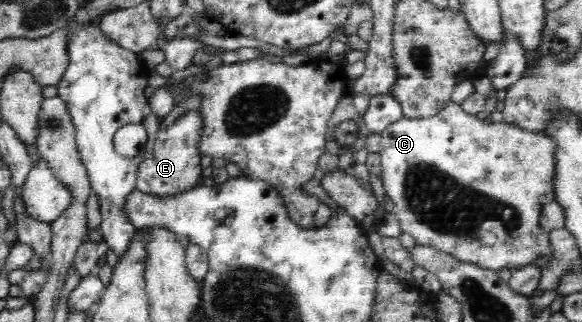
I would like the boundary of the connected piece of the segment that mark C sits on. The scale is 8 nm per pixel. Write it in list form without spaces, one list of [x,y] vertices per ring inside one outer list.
[[[448,99],[443,107],[432,116],[427,117],[402,117],[400,120],[390,124],[381,133],[379,152],[381,156],[380,182],[388,196],[394,202],[393,213],[398,217],[400,226],[404,232],[411,234],[418,246],[427,246],[448,253],[462,262],[478,264],[483,268],[499,272],[502,268],[508,270],[524,268],[534,265],[537,258],[549,255],[549,231],[539,225],[539,216],[545,204],[555,200],[553,189],[553,140],[548,138],[543,131],[540,133],[528,132],[507,122],[484,122],[467,113],[461,104],[456,104]]]

